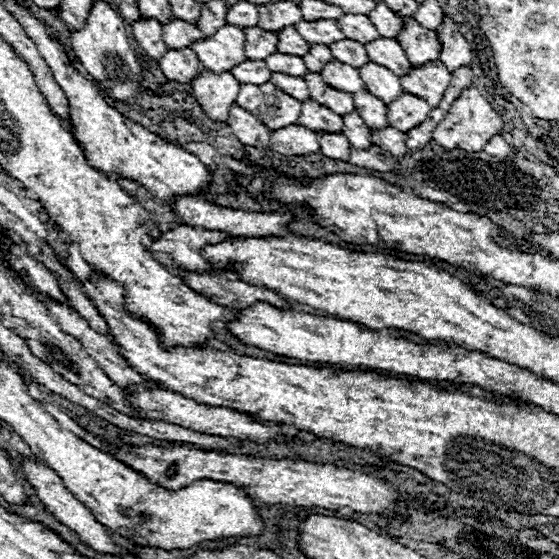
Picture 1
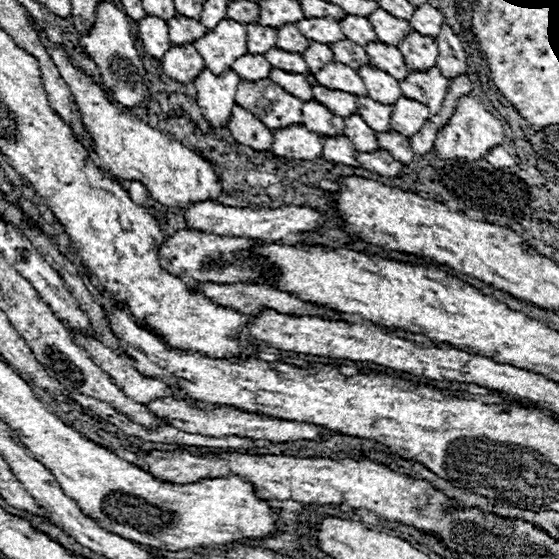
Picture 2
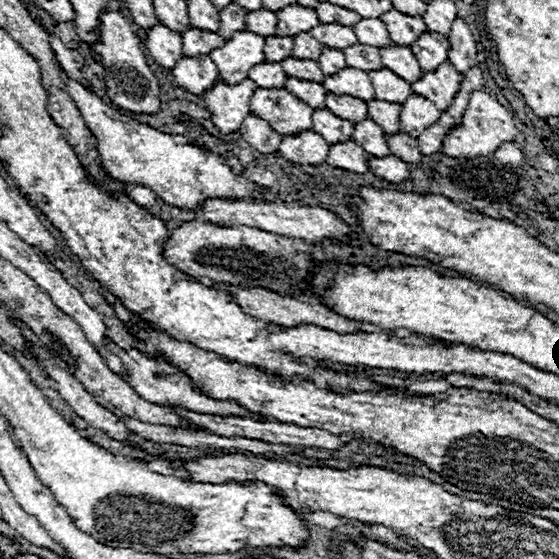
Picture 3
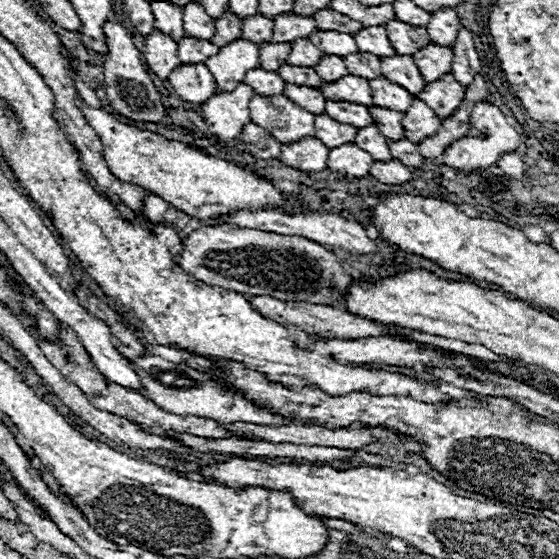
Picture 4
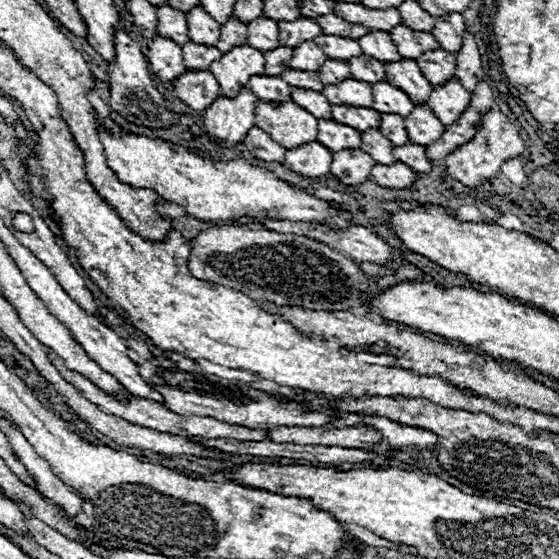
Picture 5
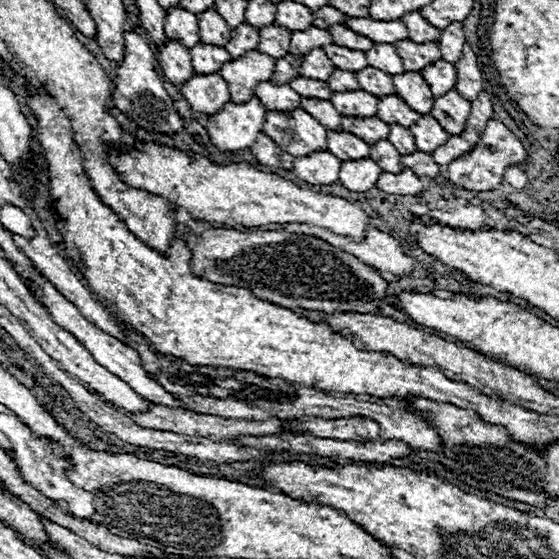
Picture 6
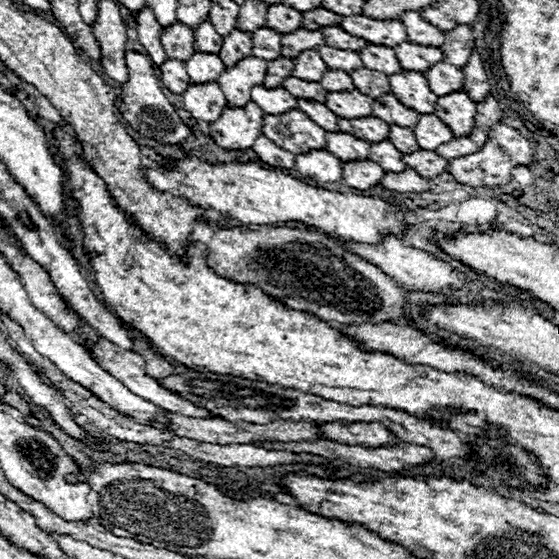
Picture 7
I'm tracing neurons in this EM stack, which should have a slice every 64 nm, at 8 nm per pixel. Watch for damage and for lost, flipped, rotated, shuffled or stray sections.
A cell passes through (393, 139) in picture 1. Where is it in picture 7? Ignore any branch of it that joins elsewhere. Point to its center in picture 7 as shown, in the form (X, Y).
(425, 162)

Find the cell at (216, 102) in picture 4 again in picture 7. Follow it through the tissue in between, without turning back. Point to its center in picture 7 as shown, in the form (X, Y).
(238, 127)

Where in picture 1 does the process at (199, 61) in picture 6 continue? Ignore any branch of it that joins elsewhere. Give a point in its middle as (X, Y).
(179, 34)

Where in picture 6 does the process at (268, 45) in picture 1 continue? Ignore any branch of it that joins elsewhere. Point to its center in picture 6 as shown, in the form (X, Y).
(286, 69)

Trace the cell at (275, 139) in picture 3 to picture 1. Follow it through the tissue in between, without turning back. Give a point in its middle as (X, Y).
(247, 130)

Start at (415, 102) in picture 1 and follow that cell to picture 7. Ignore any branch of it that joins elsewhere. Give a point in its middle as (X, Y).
(430, 133)

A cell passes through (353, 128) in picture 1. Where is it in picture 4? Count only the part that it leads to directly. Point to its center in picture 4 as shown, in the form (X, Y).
(369, 139)

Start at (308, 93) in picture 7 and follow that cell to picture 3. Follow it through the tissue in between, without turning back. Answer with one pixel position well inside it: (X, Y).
(304, 69)

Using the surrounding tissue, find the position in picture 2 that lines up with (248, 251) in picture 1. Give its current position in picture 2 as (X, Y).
(245, 254)

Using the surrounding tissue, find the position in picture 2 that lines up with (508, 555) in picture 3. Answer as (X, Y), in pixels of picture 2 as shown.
(507, 555)

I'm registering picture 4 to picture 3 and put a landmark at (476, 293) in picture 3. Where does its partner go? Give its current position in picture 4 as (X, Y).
(480, 293)

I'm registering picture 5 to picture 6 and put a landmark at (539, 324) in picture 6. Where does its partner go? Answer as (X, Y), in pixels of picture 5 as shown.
(548, 326)

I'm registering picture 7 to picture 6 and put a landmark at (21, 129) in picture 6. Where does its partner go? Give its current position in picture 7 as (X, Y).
(30, 140)

